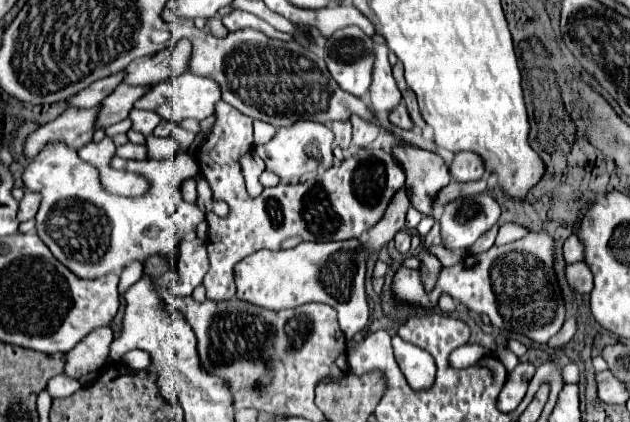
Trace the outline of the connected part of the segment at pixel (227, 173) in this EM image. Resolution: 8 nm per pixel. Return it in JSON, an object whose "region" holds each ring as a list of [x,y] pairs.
{"region":[[[217,101],[217,123],[211,129],[209,141],[195,153],[199,161],[201,175],[207,179],[213,197],[225,201],[231,211],[225,219],[209,213],[207,223],[209,223],[209,238],[207,240],[207,252],[211,259],[211,267],[203,279],[207,299],[211,301],[223,301],[231,299],[235,295],[235,283],[233,283],[233,267],[237,261],[243,257],[259,251],[259,249],[291,249],[301,241],[345,241],[345,239],[359,239],[363,231],[369,231],[385,213],[391,197],[405,187],[405,173],[399,169],[397,161],[383,149],[359,149],[353,157],[345,159],[339,167],[331,167],[325,173],[321,173],[315,181],[307,183],[295,183],[295,185],[285,185],[279,183],[277,187],[265,189],[261,197],[253,199],[249,197],[239,165],[239,151],[243,151],[243,127],[253,127],[253,119],[239,113],[235,107],[231,107],[225,101]]]}

